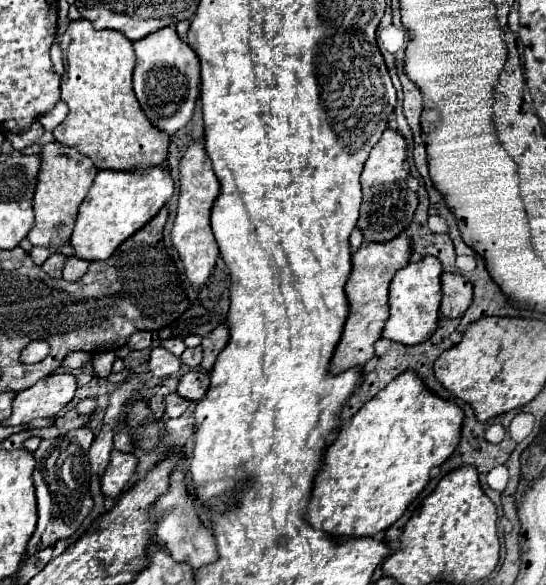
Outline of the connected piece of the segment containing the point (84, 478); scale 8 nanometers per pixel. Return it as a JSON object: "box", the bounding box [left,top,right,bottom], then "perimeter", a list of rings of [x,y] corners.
{"box":[26,427,94,557],"perimeter":[[[88,427],[74,429],[56,439],[44,439],[40,447],[34,451],[36,469],[34,469],[34,485],[38,497],[38,525],[28,541],[26,557],[40,551],[40,547],[48,547],[48,543],[58,543],[62,539],[72,537],[82,521],[94,507],[90,495],[90,463],[88,463],[88,449],[94,441],[94,433]]]}

